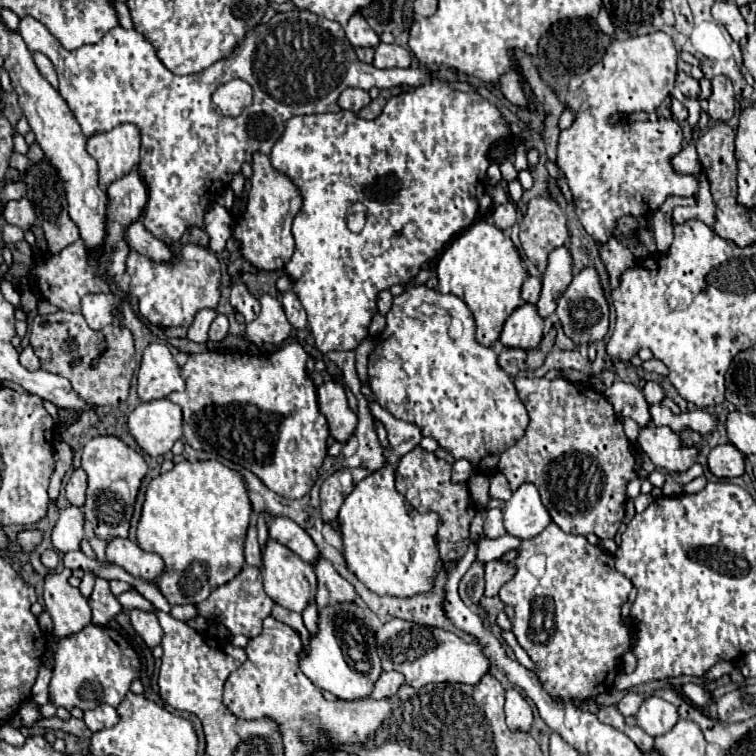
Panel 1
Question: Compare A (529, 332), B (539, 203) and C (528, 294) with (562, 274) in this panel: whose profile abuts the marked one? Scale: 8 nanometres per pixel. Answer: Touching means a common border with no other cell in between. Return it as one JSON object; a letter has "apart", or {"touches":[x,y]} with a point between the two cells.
{"A":{"touches":[539,314]},"B":{"touches":[550,253]},"C":{"touches":[540,291]}}

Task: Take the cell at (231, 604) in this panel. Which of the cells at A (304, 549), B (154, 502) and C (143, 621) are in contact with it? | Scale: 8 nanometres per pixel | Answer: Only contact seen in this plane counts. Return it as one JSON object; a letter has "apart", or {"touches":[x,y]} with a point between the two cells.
{"A":"apart","B":{"touches":[205,598]},"C":"apart"}

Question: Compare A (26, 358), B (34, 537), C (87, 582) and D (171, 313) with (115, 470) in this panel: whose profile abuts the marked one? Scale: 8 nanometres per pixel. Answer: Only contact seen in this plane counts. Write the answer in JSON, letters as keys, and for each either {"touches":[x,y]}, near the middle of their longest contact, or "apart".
{"A":"apart","B":"apart","C":"apart","D":"apart"}

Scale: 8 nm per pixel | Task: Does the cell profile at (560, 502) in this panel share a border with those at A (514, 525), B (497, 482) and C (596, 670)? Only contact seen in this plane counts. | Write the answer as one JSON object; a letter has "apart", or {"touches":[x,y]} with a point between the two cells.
{"A":{"touches":[539,497]},"B":{"touches":[507,480]},"C":{"touches":[566,531]}}

